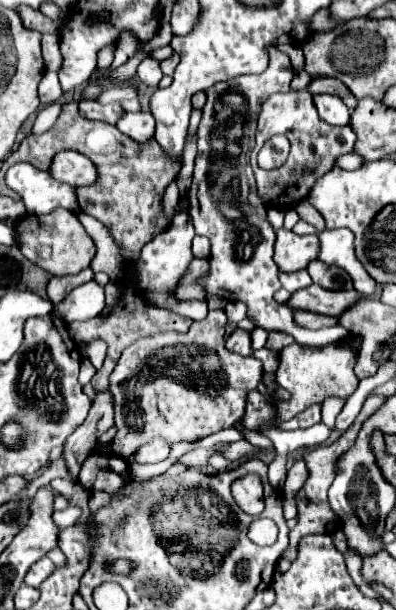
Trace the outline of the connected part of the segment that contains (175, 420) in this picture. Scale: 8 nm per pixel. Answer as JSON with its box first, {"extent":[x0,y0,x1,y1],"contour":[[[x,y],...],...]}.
{"extent":[64,310,262,476],"contour":[[[210,310],[204,320],[192,322],[186,334],[164,332],[148,340],[140,340],[132,344],[130,348],[126,348],[124,358],[118,360],[114,372],[110,374],[110,390],[96,392],[96,400],[92,402],[88,418],[84,420],[82,426],[78,426],[70,434],[70,438],[64,444],[64,458],[72,476],[78,476],[82,462],[94,452],[98,438],[114,424],[118,430],[112,442],[112,452],[128,458],[144,442],[150,442],[154,438],[162,438],[170,446],[178,442],[198,442],[214,432],[220,432],[240,422],[246,412],[248,392],[256,390],[262,380],[262,362],[258,358],[242,358],[238,354],[228,352],[224,346],[224,334],[226,334],[224,310]]]}

